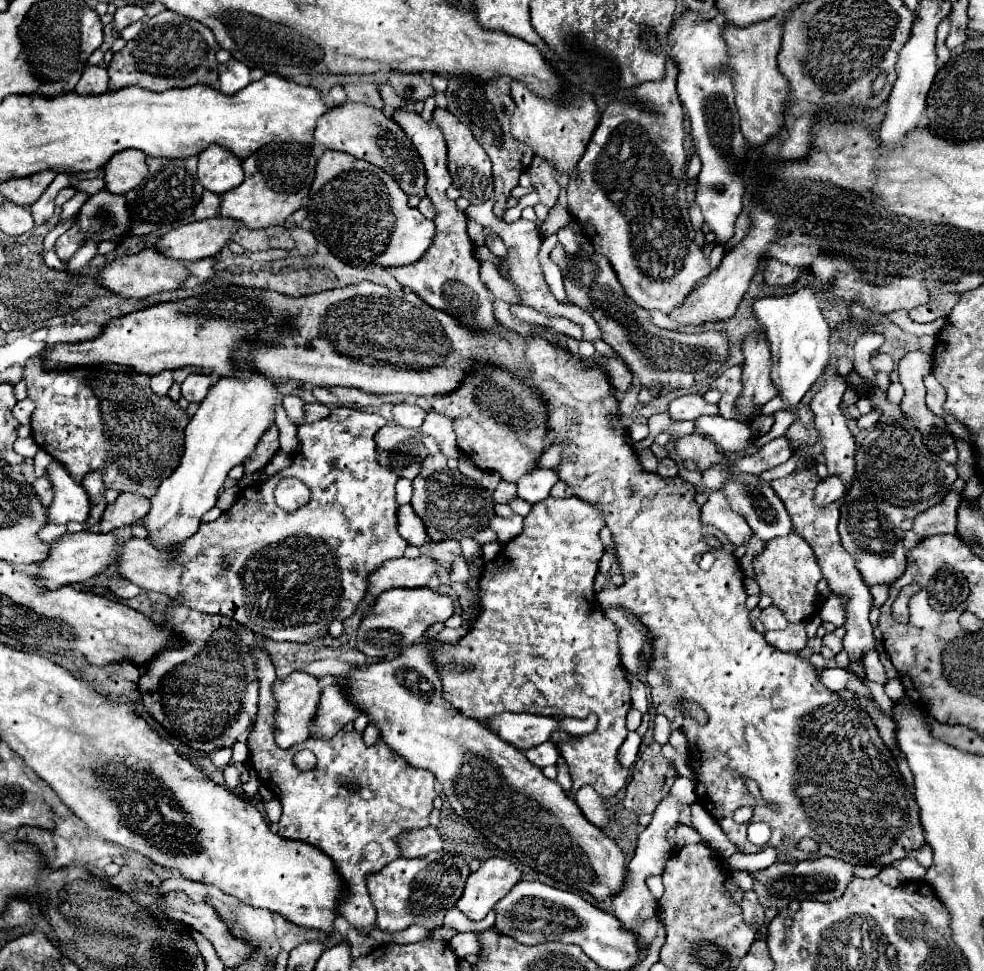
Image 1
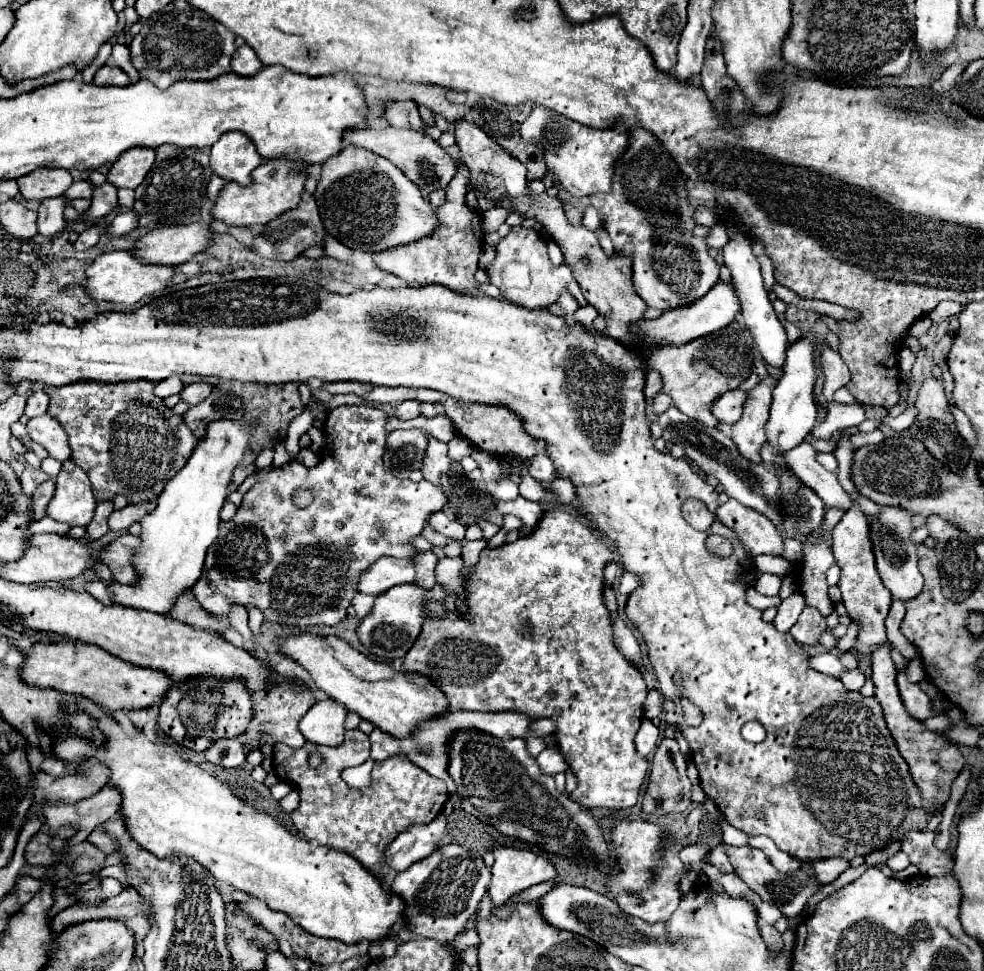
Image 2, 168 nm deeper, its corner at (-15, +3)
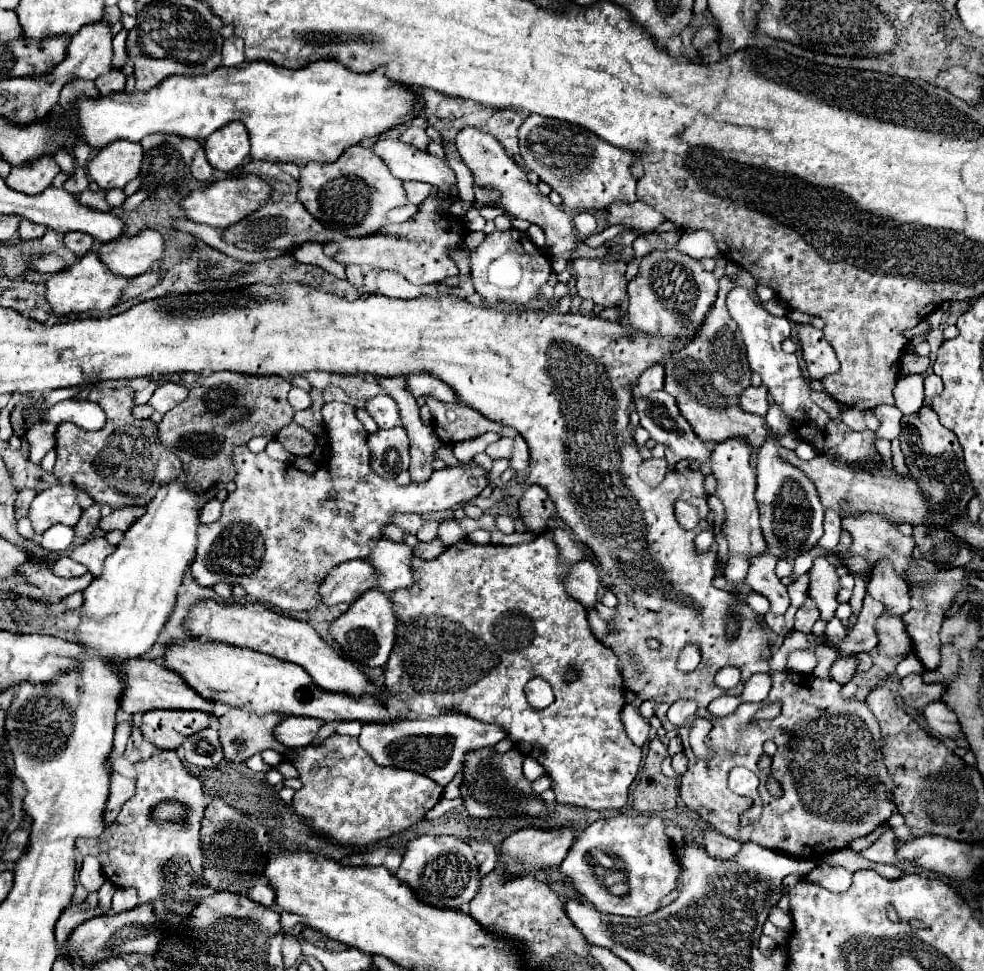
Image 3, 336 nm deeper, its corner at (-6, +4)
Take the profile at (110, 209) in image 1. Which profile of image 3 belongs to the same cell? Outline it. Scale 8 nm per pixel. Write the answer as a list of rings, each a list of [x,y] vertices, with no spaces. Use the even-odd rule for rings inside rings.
[[[68,233],[64,235],[64,245],[76,255],[76,257],[84,257],[92,245],[94,245],[94,239],[86,233]],[[88,239],[88,241],[86,241]]]

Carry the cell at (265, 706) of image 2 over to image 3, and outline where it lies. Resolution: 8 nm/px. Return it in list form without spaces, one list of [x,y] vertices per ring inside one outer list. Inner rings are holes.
[[[228,709],[226,715],[216,717],[216,729],[220,731],[220,743],[226,761],[242,763],[250,759],[254,753],[262,753],[264,749],[274,749],[281,755],[289,755],[294,751],[280,745],[274,739],[274,727],[282,721],[282,715],[254,715],[242,709]]]

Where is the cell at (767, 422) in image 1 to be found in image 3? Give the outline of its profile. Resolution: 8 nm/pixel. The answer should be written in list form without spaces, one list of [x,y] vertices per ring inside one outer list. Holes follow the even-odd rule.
[[[770,405],[766,421],[770,429],[774,431],[776,439],[766,441],[762,449],[758,451],[756,501],[760,509],[760,525],[762,525],[762,533],[768,543],[768,549],[778,559],[796,559],[800,553],[818,547],[818,541],[822,537],[824,507],[820,503],[814,483],[800,469],[794,469],[790,463],[778,457],[778,447],[780,447],[778,437],[792,429],[792,421],[786,417],[786,413],[778,405]]]

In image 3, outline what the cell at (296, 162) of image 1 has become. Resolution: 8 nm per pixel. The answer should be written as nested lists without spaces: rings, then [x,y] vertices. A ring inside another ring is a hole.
[[[246,175],[246,177],[226,177],[226,179],[218,179],[212,181],[210,185],[206,185],[204,189],[194,189],[186,201],[180,201],[180,207],[184,209],[186,217],[194,223],[206,223],[210,227],[230,227],[234,223],[238,223],[240,219],[244,219],[246,215],[254,213],[272,193],[272,187],[256,177],[256,175]]]

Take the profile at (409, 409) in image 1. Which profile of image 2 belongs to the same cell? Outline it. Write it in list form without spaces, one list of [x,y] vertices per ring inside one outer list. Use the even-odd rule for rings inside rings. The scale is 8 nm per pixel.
[[[407,400],[407,402],[397,404],[395,408],[397,408],[397,418],[401,418],[401,420],[409,420],[409,418],[421,416],[421,404],[419,402]]]

